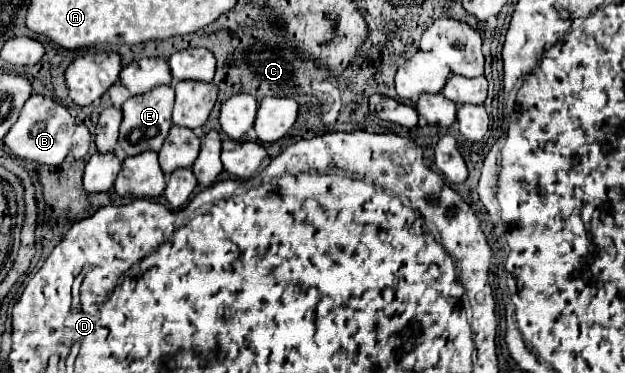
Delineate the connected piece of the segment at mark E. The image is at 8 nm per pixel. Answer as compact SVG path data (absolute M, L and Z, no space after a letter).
M155 86L149 92L131 96L123 104L123 108L121 108L123 122L121 122L121 130L119 130L119 144L123 146L127 156L135 156L135 154L141 154L145 150L155 150L155 152L161 150L161 144L167 138L169 128L171 128L173 100L175 100L173 86Z

